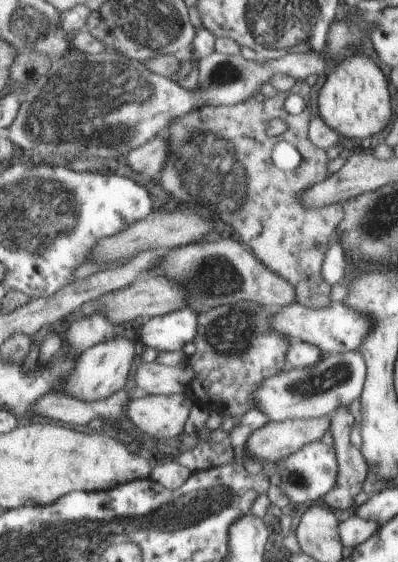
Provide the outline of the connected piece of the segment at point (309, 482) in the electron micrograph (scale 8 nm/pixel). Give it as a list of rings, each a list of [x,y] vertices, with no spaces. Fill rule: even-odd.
[[[321,438],[306,444],[299,449],[299,452],[279,462],[280,471],[276,480],[291,502],[309,505],[309,502],[321,500],[331,488],[334,488],[335,476],[338,476],[338,460],[335,460],[335,451],[333,446],[325,444],[323,438]]]

